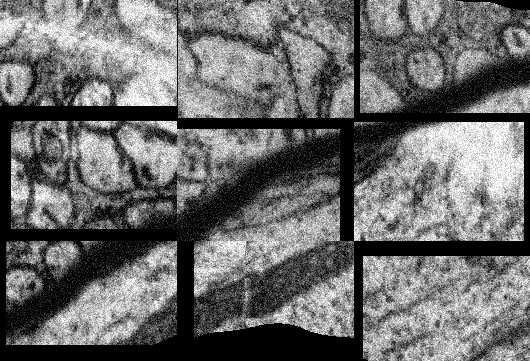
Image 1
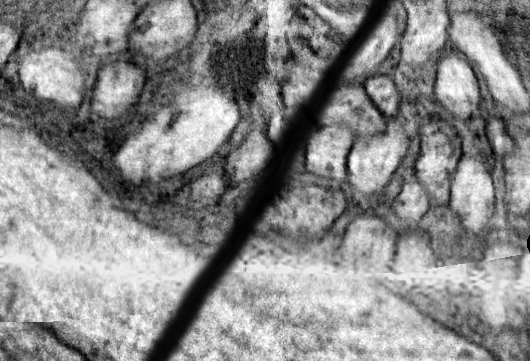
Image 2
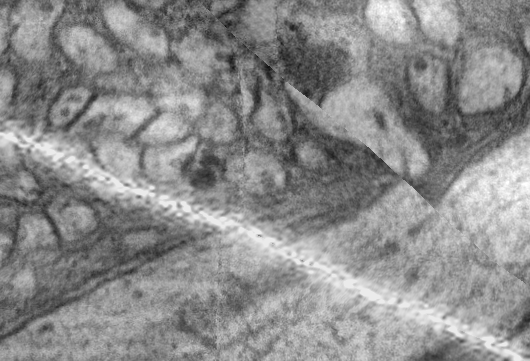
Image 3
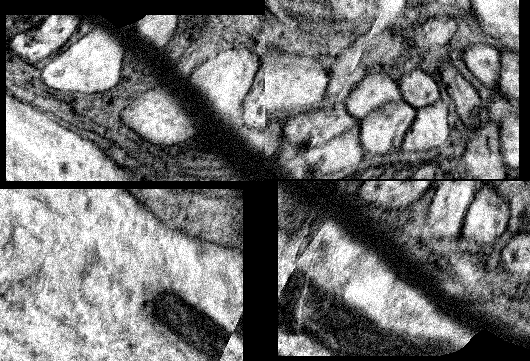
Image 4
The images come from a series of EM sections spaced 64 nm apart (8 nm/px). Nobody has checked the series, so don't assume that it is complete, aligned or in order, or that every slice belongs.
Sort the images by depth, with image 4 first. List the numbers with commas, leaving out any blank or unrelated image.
4, 1, 3, 2

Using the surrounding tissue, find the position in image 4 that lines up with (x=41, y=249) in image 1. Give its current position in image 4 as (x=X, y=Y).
(x=508, y=213)

